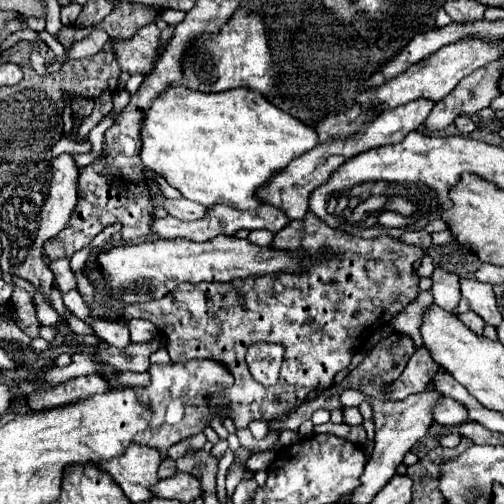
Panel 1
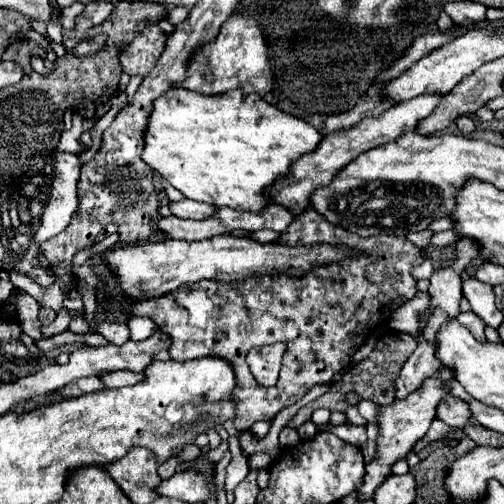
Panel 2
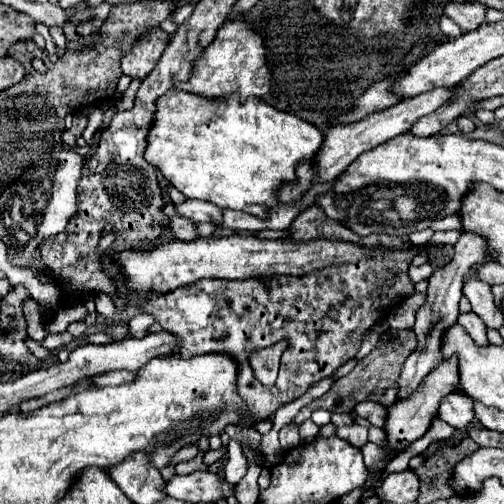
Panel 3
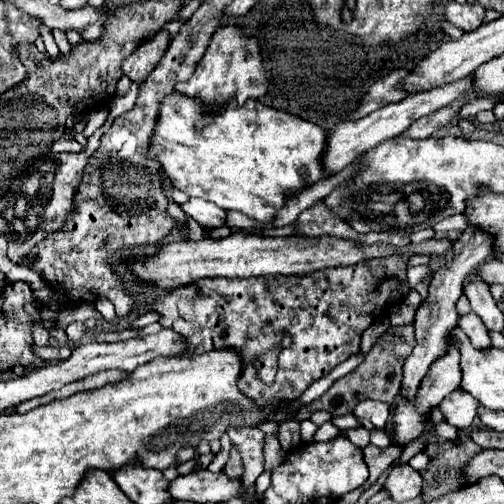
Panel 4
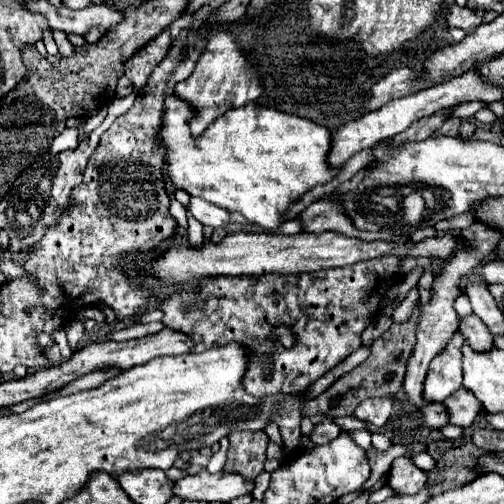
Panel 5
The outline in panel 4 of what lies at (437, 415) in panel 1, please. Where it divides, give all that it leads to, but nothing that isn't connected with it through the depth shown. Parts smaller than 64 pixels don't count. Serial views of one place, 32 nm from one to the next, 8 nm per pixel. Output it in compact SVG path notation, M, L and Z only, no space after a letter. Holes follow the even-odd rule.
M456 390L440 402L440 412L444 412L444 420L456 428L470 428L476 418L476 398L472 398L464 390Z

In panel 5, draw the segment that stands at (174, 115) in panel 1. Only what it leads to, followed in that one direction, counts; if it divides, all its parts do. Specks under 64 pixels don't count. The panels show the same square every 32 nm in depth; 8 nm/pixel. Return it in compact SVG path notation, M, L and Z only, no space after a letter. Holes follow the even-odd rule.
M174 94L164 100L158 140L166 150L164 162L174 186L188 192L190 196L200 196L220 208L226 208L228 212L240 212L246 216L246 220L258 224L264 230L278 228L282 214L294 200L298 200L306 190L330 182L338 174L338 168L328 164L330 132L310 120L248 102L242 108L230 108L218 116L218 120L214 120L200 136L192 136L188 124L194 116L196 110L184 100L178 100Z

